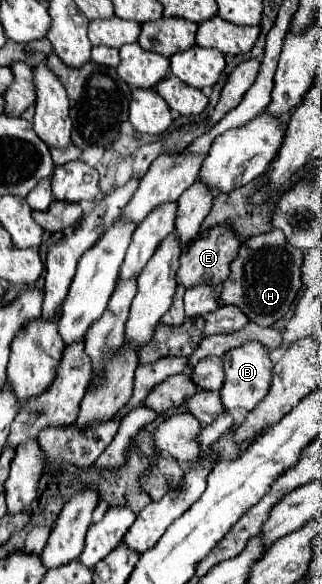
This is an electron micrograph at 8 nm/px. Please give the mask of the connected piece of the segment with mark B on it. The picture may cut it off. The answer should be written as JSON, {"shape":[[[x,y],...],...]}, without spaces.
{"shape":[[[247,342],[239,348],[227,350],[223,356],[223,370],[225,370],[225,382],[223,388],[219,390],[221,394],[221,402],[227,410],[253,410],[259,404],[259,398],[263,398],[263,394],[267,394],[267,386],[271,384],[271,370],[273,370],[273,362],[269,356],[269,350],[259,344],[259,342]]]}

